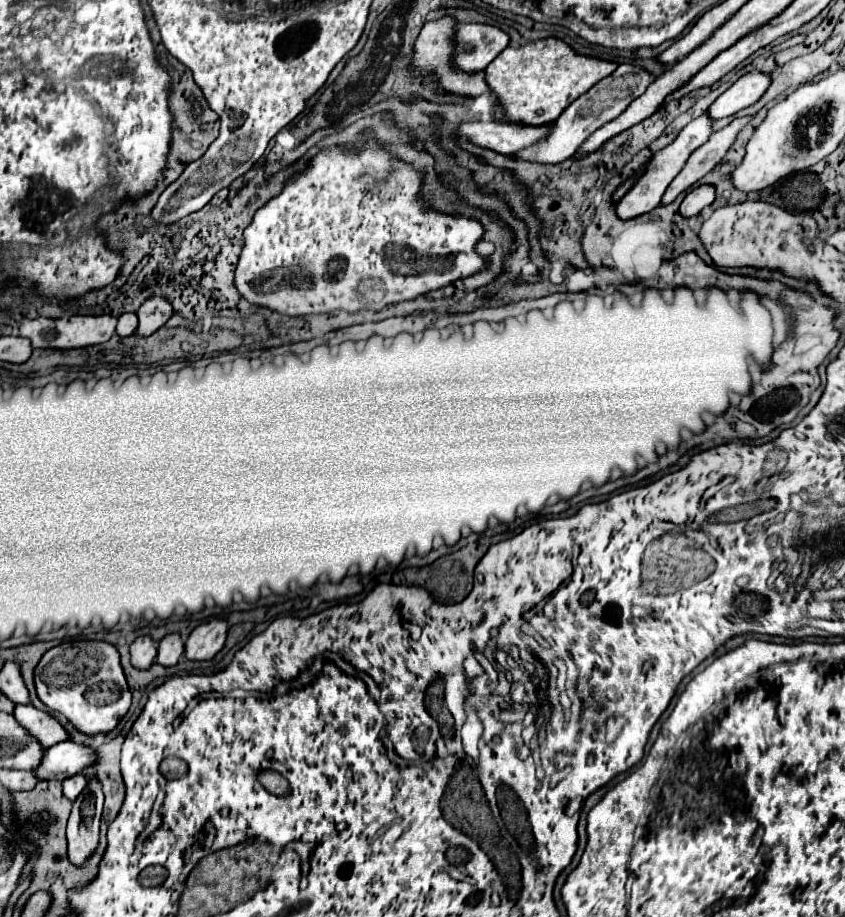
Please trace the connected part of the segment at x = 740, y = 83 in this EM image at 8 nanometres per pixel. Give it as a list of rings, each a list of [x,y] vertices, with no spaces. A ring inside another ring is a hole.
[[[758,70],[744,74],[742,78],[738,78],[724,94],[720,94],[706,110],[706,114],[712,120],[720,120],[720,118],[728,118],[736,112],[740,112],[742,108],[750,106],[752,102],[756,102],[766,88],[770,86],[770,76],[762,74]]]

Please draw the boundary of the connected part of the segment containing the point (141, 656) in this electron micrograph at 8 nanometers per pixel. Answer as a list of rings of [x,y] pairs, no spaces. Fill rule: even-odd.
[[[140,636],[136,638],[136,642],[130,646],[130,654],[132,654],[132,664],[140,670],[146,670],[154,664],[156,654],[158,654],[158,644],[150,638],[150,636]]]

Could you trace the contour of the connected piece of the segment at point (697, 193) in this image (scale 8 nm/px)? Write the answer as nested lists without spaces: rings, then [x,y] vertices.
[[[698,186],[686,194],[678,212],[684,218],[692,218],[692,216],[698,216],[702,208],[710,206],[712,202],[714,202],[714,186]]]

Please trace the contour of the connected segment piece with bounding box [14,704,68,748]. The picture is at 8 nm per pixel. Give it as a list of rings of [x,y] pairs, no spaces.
[[[32,704],[28,706],[16,706],[14,710],[14,718],[18,718],[18,722],[30,732],[34,734],[34,738],[38,738],[38,742],[46,744],[46,748],[68,740],[68,732],[62,728],[62,724],[50,716],[44,710],[34,708]]]

